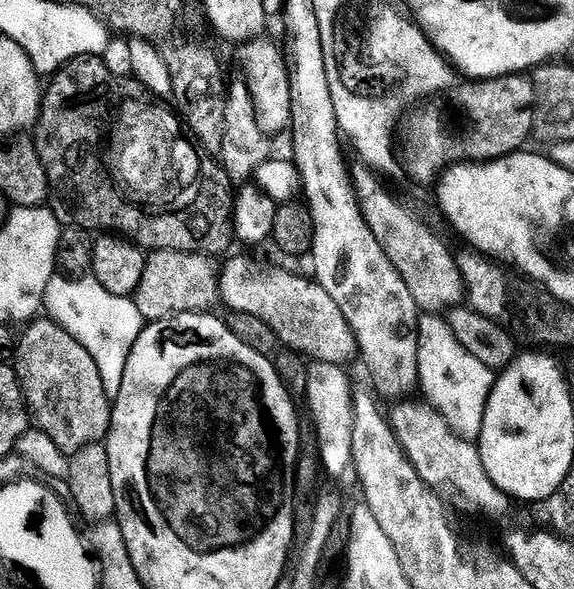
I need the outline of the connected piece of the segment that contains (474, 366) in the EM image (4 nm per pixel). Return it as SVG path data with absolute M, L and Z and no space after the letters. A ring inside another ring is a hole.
M422 314L417 322L417 371L422 392L439 413L452 436L461 443L472 444L481 435L486 404L493 392L496 374L459 342L456 332L436 314Z

